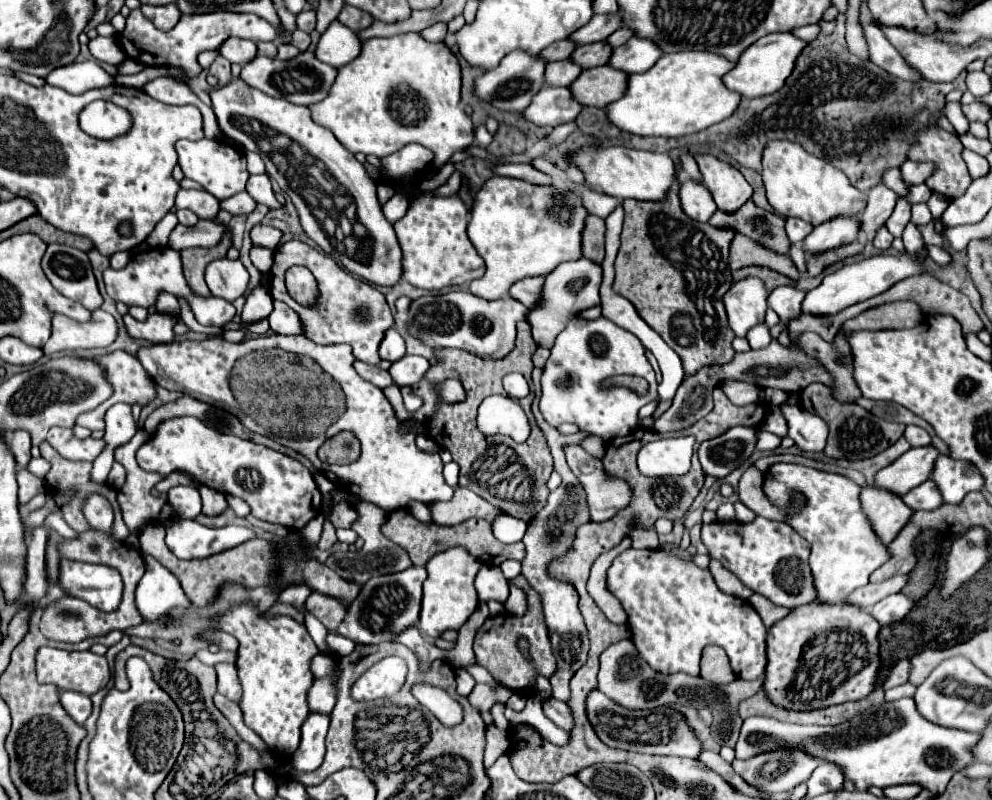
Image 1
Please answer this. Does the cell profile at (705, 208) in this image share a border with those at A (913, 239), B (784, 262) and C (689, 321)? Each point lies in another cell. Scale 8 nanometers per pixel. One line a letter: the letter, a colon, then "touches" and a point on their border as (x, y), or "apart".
A: apart
B: apart
C: touches (682, 208)

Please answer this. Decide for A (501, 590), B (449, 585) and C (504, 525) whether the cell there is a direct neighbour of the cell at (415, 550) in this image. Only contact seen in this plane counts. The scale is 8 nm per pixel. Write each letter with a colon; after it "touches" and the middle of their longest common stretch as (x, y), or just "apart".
A: touches (490, 565)
B: touches (456, 546)
C: touches (502, 541)

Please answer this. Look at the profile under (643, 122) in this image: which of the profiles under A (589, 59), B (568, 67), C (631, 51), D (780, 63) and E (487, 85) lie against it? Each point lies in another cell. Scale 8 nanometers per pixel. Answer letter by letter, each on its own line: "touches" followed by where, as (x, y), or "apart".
A: apart
B: apart
C: touches (648, 68)
D: touches (728, 87)
E: apart

